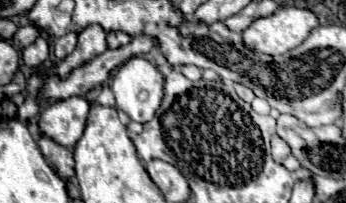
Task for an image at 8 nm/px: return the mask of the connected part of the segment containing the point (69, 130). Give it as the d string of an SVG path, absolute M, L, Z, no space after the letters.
M69 97L63 101L55 101L47 109L43 109L39 127L53 141L67 145L67 149L73 149L83 135L87 113L89 101L85 97Z

